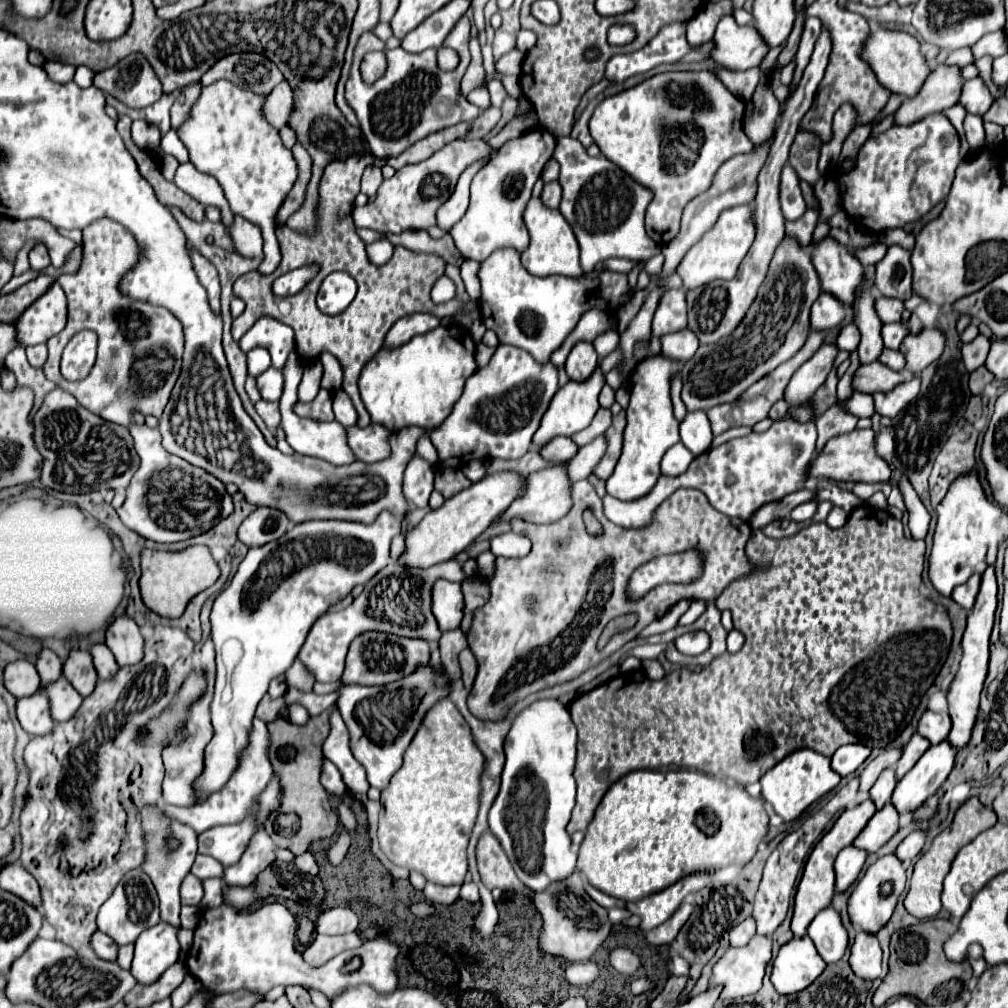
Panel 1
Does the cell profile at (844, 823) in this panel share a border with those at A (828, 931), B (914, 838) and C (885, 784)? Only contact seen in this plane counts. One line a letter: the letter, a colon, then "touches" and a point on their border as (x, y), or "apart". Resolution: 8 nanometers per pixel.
A: touches (815, 917)
B: apart
C: touches (873, 803)

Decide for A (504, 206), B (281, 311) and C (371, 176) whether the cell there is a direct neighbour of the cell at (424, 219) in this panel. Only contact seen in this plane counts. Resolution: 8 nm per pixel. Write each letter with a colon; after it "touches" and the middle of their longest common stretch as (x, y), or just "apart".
A: touches (492, 156)
B: touches (352, 218)
C: touches (377, 190)

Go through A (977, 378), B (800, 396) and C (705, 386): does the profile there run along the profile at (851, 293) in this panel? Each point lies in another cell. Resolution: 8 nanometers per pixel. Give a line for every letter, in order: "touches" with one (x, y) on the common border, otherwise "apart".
A: apart
B: apart
C: touches (815, 270)

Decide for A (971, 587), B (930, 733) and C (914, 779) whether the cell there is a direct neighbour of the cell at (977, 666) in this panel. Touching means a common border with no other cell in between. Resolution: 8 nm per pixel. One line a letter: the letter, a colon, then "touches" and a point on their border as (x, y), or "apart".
A: touches (977, 593)
B: touches (951, 725)
C: touches (951, 745)

